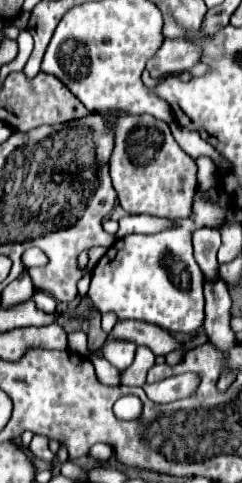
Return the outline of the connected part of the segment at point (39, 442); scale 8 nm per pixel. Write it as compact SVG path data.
M34 435L32 443L30 443L30 451L32 451L36 457L44 459L44 461L52 461L52 459L56 457L56 455L50 451L50 447L48 447L48 439L46 439L46 437L40 437L40 435Z

